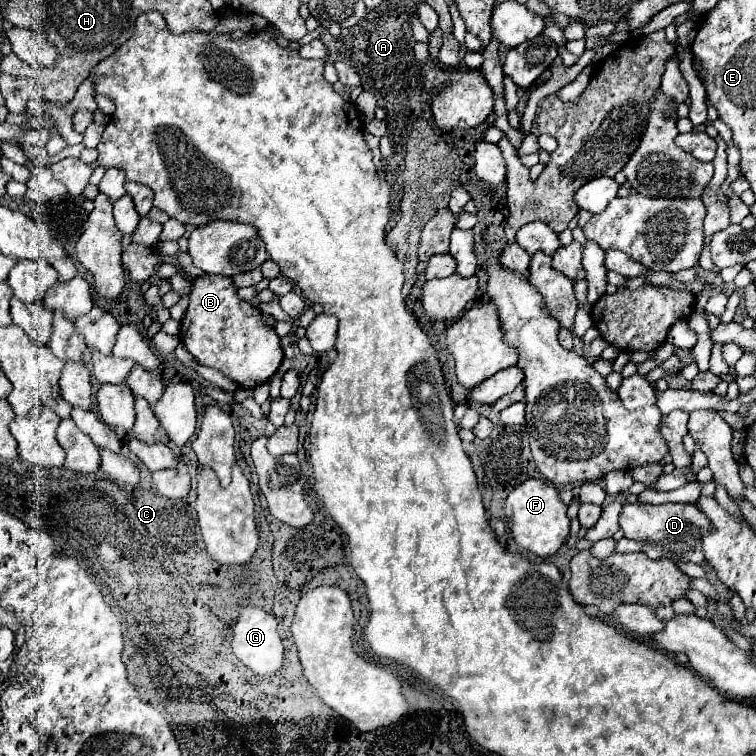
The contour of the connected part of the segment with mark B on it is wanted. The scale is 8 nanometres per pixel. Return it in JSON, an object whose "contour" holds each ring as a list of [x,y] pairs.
{"contour":[[[202,274],[192,280],[190,306],[180,322],[180,340],[200,366],[220,370],[246,390],[268,382],[284,360],[280,338],[274,328],[262,322],[262,312],[238,298],[230,278],[214,274]]]}

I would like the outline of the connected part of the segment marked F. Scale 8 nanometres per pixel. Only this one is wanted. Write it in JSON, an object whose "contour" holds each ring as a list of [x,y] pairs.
{"contour":[[[542,478],[526,480],[518,488],[514,488],[504,502],[504,516],[518,550],[534,554],[534,556],[542,556],[542,558],[556,554],[560,546],[566,542],[566,536],[570,532],[566,510],[568,508],[560,500],[556,488]]]}

